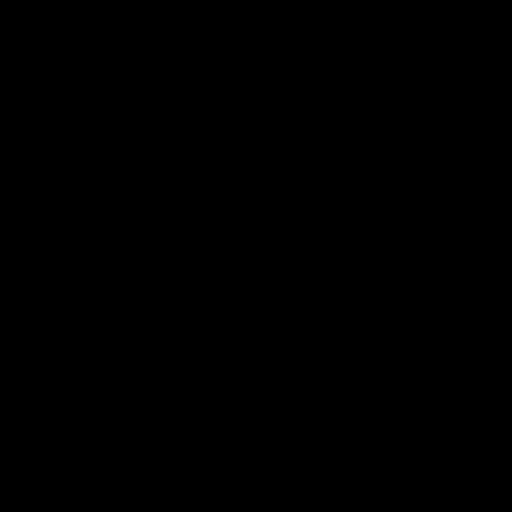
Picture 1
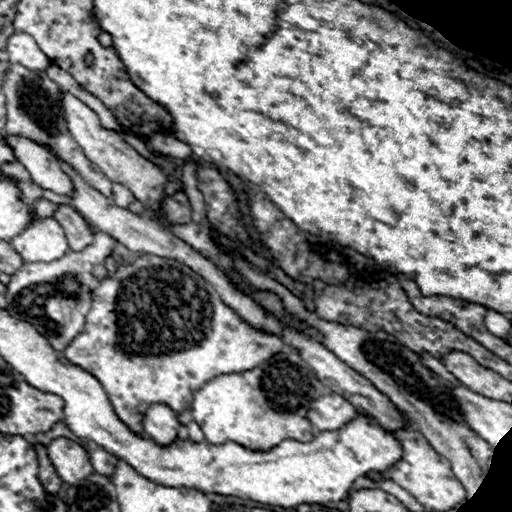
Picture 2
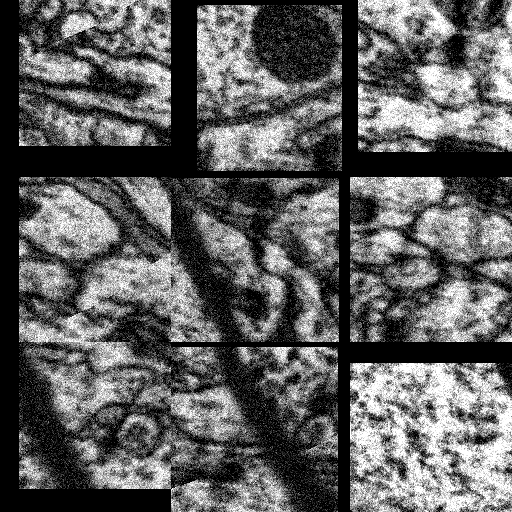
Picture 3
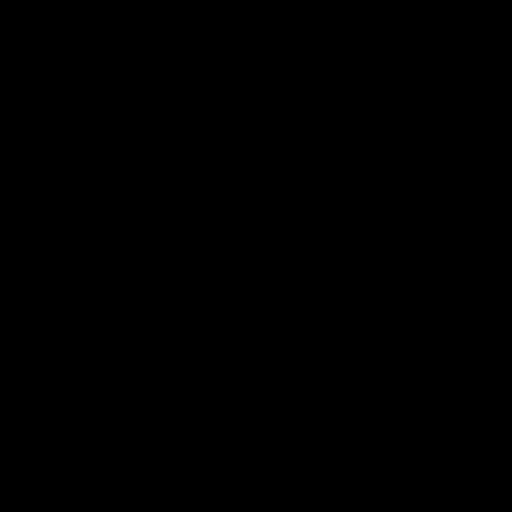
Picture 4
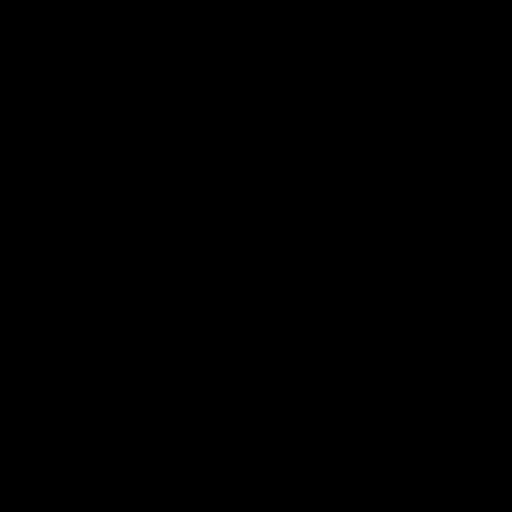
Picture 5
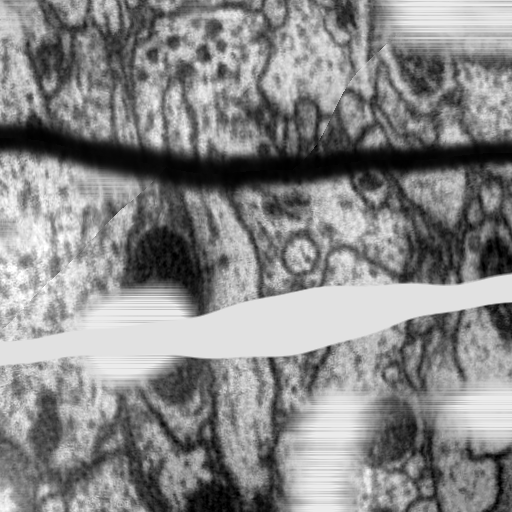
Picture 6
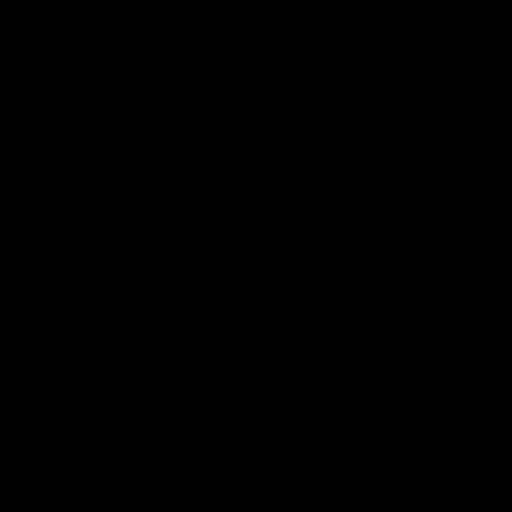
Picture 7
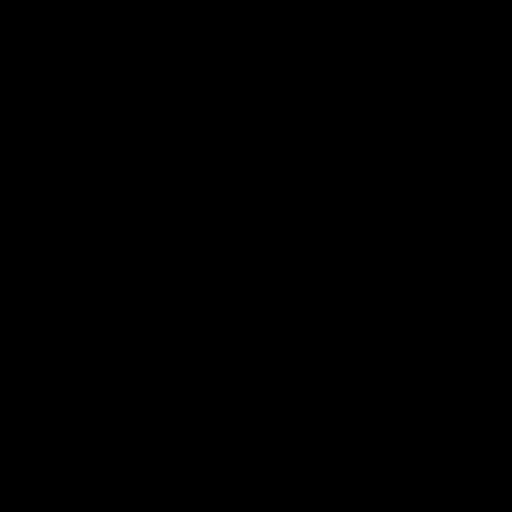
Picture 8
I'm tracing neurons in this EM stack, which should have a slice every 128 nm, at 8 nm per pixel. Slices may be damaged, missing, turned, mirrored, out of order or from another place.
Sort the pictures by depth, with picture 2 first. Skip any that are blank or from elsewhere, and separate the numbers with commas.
2, 6, 3

